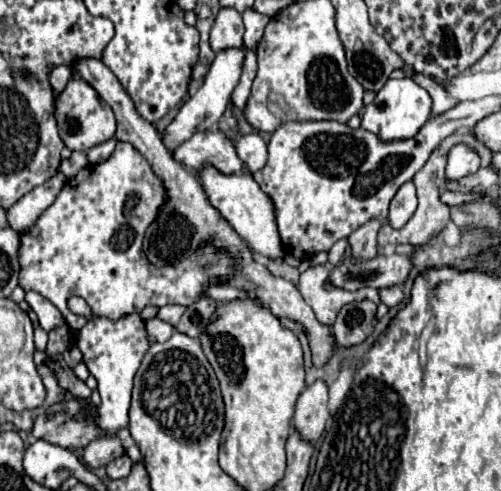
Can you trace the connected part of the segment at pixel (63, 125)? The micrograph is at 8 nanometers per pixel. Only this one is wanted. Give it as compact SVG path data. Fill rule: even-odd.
M70 78L66 90L58 96L54 104L56 104L56 120L60 128L60 138L70 150L90 150L92 146L102 144L108 138L112 138L116 132L116 120L114 120L112 108L104 100L100 100L96 90L88 82L80 78Z

